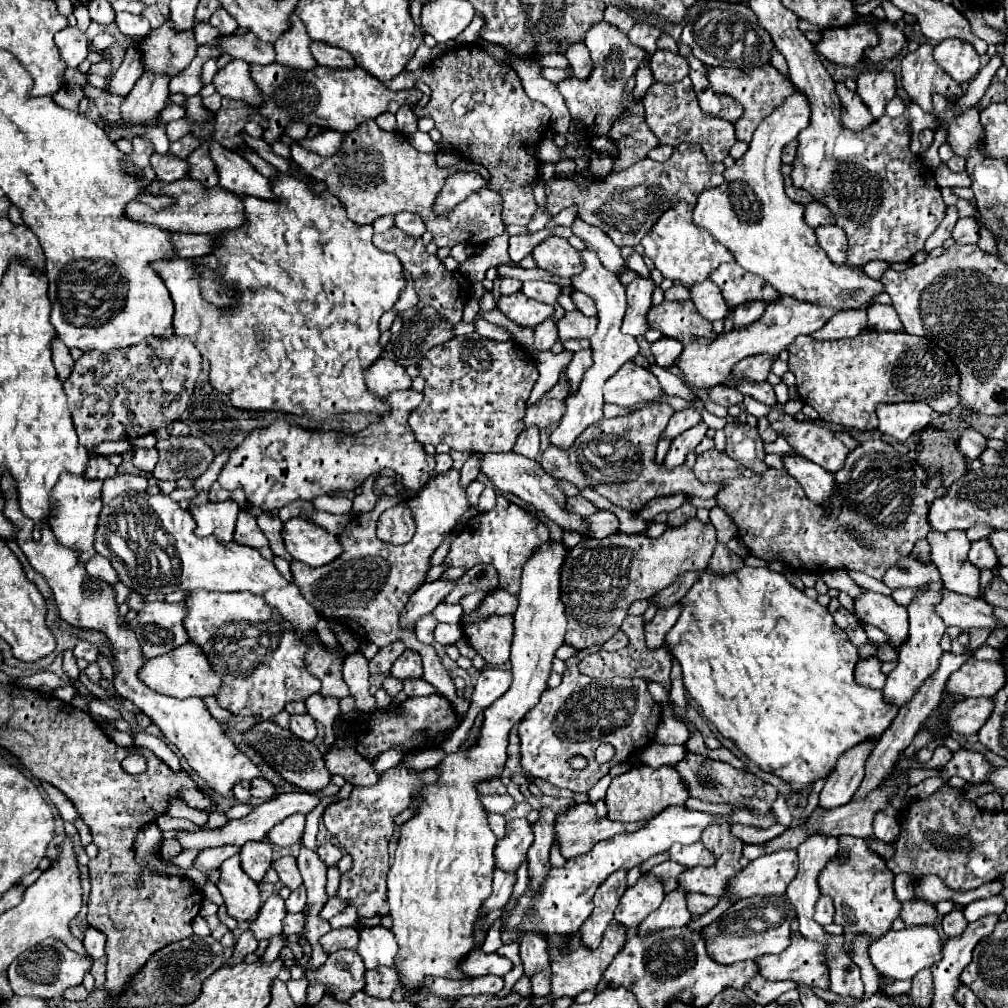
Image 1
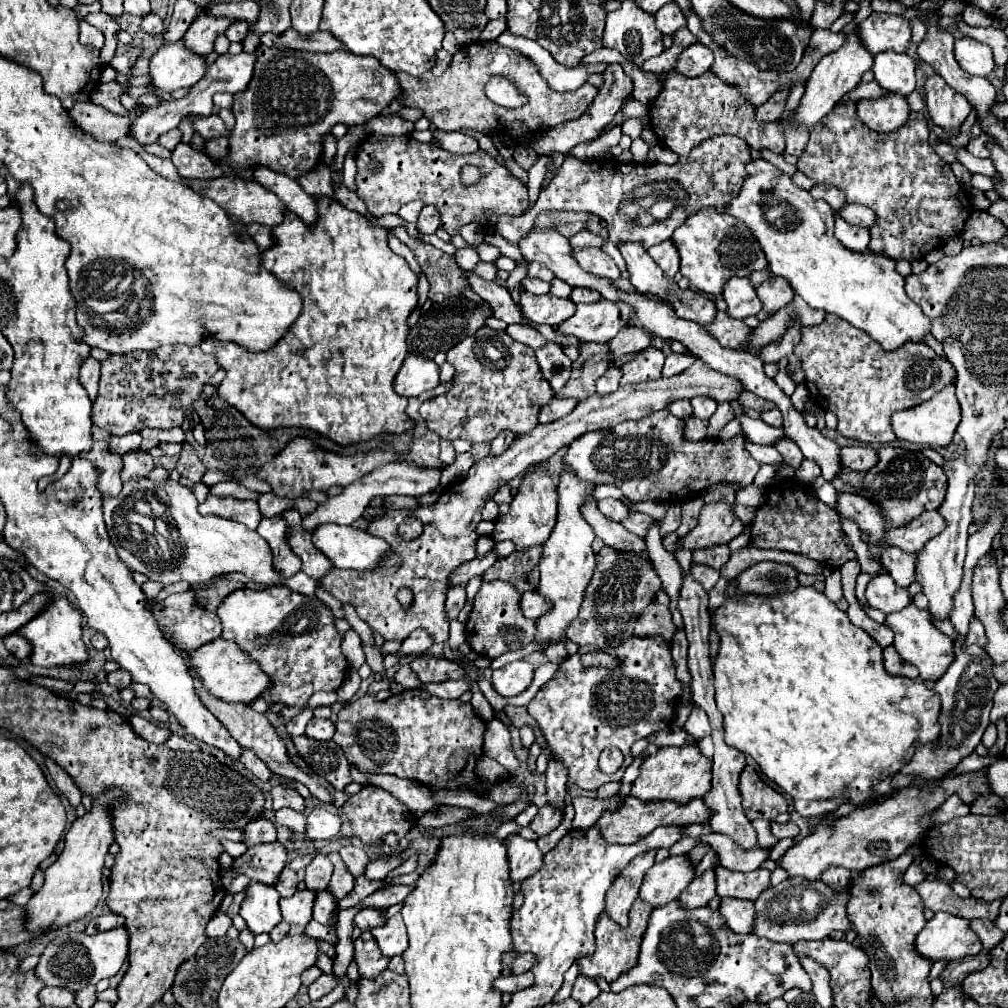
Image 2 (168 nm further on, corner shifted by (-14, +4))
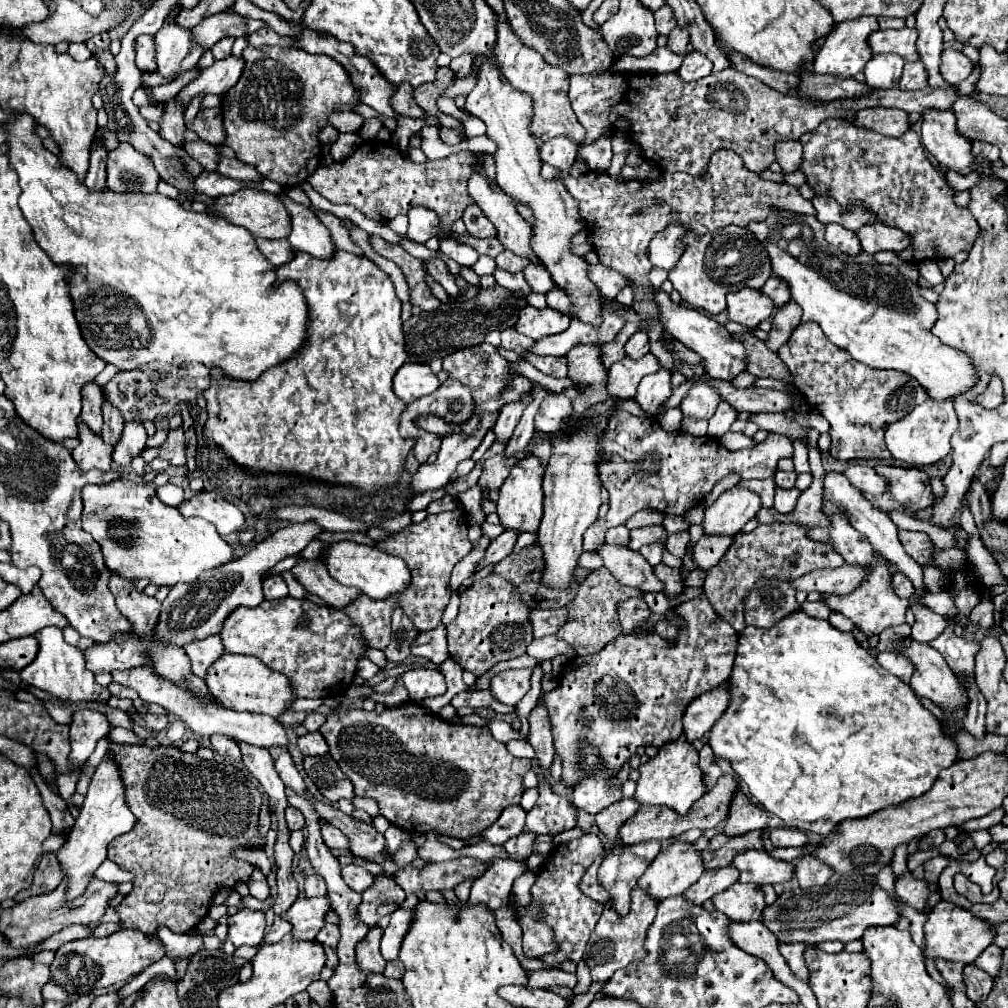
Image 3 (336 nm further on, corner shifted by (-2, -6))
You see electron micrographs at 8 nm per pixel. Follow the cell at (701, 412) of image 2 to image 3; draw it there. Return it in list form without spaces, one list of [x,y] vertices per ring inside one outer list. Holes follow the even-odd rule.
[[[693,383],[681,403],[681,411],[689,417],[711,419],[719,401],[719,393],[713,387],[709,387],[707,383]]]

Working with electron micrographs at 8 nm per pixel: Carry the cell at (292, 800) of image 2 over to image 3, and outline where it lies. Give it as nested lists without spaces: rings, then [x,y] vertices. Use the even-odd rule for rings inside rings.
[[[287,807],[285,809],[285,821],[287,821],[287,827],[291,831],[297,831],[297,829],[303,829],[305,827],[305,819],[303,819],[303,813],[293,809],[293,807]]]

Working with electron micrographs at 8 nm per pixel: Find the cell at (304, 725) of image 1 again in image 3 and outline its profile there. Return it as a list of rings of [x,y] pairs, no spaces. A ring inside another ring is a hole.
[[[315,731],[315,733],[307,733],[299,737],[299,749],[303,755],[325,755],[329,751],[329,745],[323,739],[323,735]]]

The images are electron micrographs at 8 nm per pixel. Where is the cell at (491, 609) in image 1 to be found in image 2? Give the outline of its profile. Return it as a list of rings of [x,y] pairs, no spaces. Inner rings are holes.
[[[527,591],[527,593],[521,595],[519,609],[525,617],[537,619],[537,615],[543,615],[543,611],[547,609],[547,601],[543,597],[539,597],[537,591]]]

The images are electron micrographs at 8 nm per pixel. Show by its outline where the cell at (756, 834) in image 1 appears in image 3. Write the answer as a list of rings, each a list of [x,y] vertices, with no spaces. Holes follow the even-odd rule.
[[[773,829],[769,835],[771,843],[775,847],[803,847],[809,843],[807,833],[799,831],[799,829]]]

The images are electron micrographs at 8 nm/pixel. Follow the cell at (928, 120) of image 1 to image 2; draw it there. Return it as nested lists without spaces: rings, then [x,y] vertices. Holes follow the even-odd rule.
[[[955,149],[955,155],[971,173],[981,173],[981,175],[987,175],[987,177],[995,175],[995,167],[991,167],[991,159],[971,157],[967,149]]]

